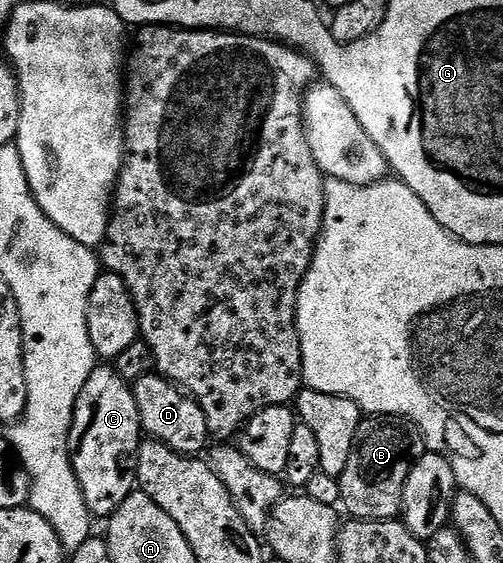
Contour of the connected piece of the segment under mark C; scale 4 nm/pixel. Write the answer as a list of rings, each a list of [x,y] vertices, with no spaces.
[[[113,365],[95,366],[88,381],[84,381],[84,389],[80,389],[78,394],[68,441],[72,469],[76,475],[76,481],[80,483],[80,489],[91,516],[113,515],[114,511],[120,509],[120,505],[124,505],[127,497],[134,492],[138,482],[138,450],[143,441],[144,432],[140,413],[136,409],[133,386],[120,377],[120,373]]]

